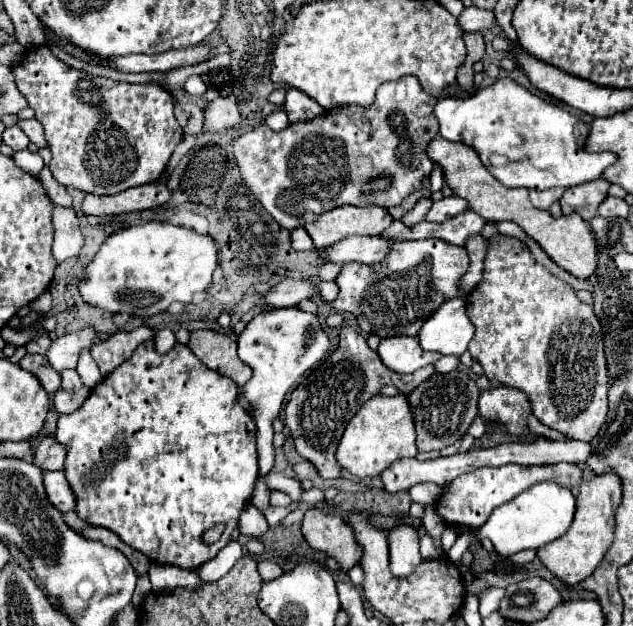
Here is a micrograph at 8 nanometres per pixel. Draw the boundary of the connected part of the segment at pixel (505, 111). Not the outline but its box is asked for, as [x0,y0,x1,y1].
[433,79,617,189]

